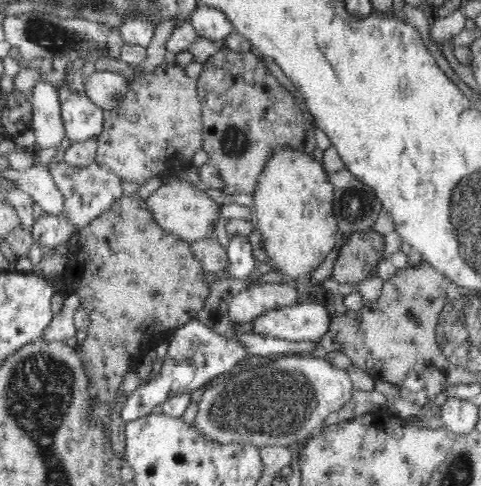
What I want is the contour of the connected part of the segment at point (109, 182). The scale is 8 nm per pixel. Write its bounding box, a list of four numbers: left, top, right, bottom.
[50,163,123,247]

